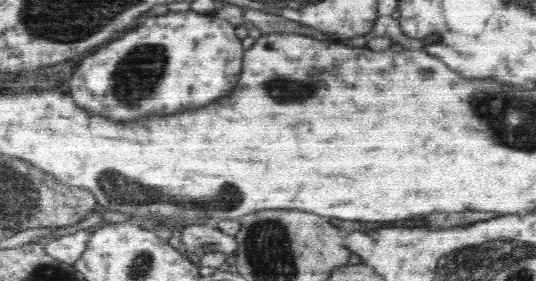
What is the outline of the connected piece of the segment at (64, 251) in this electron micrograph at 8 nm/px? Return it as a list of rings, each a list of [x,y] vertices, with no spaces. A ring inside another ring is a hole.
[[[76,231],[72,235],[64,235],[49,239],[44,243],[46,253],[65,264],[75,265],[82,253],[87,248],[87,243],[92,236],[92,231]]]

